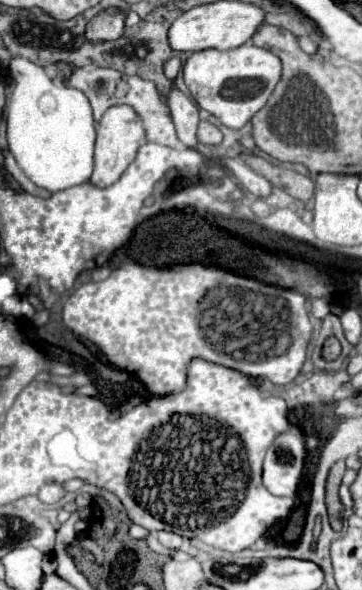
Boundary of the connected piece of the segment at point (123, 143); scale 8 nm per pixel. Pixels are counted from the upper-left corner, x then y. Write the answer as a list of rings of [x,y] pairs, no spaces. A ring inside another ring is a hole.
[[[127,104],[111,106],[103,114],[101,122],[97,124],[95,170],[93,170],[91,184],[95,184],[95,186],[109,186],[111,182],[115,182],[125,172],[125,168],[133,162],[133,158],[137,156],[137,150],[139,150],[139,144],[143,142],[143,138],[145,138],[145,130],[143,130],[143,122],[137,116],[137,112],[131,106],[127,106]]]

